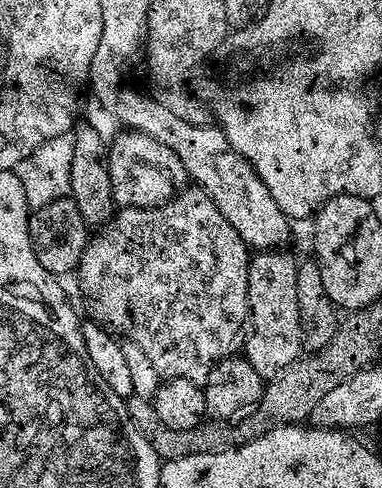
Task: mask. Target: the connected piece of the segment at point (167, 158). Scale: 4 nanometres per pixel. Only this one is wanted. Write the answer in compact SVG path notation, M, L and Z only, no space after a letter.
M123 130L109 144L112 197L119 208L158 207L187 186L188 176L180 157L152 137L139 131Z

